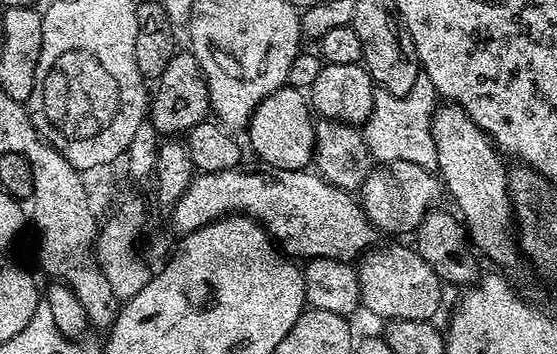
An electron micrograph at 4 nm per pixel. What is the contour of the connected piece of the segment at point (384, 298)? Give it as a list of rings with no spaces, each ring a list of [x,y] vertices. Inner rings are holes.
[[[412,246],[381,247],[370,250],[356,264],[361,290],[361,307],[384,321],[415,319],[429,321],[441,307],[443,280],[436,269]]]

